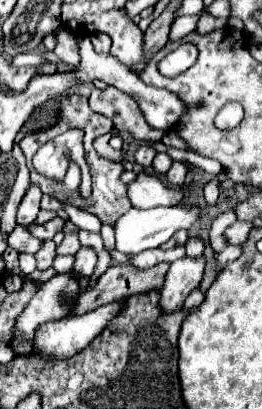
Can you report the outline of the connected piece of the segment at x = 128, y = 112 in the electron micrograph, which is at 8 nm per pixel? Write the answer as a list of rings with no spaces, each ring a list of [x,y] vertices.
[[[106,86],[104,90],[94,88],[90,94],[90,108],[108,116],[114,122],[116,130],[128,130],[134,138],[140,140],[160,140],[164,132],[156,132],[156,128],[148,128],[144,114],[140,112],[136,100],[118,88]]]

